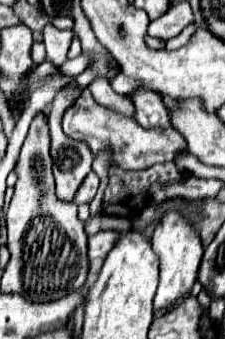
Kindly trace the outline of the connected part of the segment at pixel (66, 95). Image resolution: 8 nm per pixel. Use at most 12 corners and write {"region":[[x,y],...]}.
{"region":[[58,92],[48,116],[56,192],[72,200],[92,170],[92,150],[62,132],[74,96]]}

